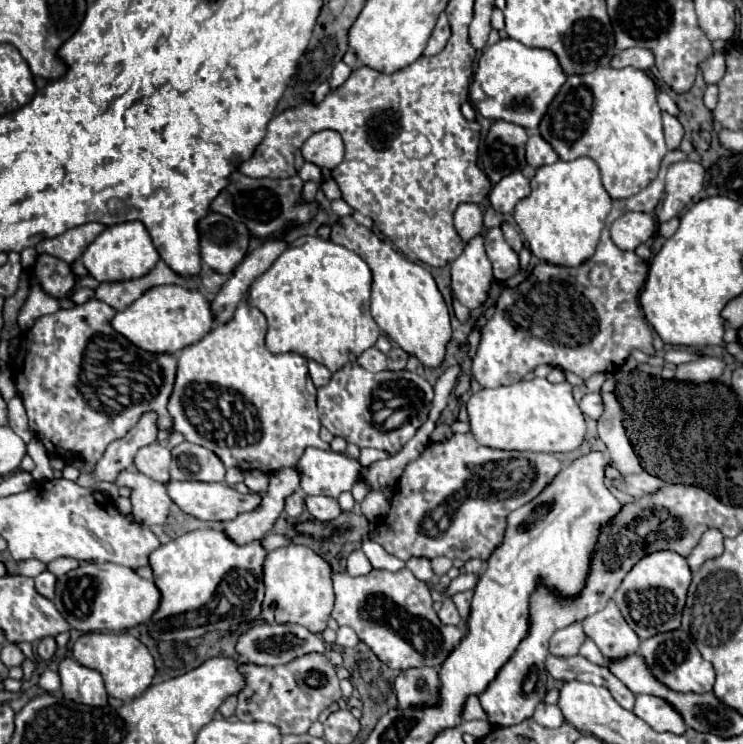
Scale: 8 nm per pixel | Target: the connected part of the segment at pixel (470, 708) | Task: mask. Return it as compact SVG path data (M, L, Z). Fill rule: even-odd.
M476 695L468 697L468 701L466 701L466 705L464 705L462 717L464 717L466 721L470 721L470 719L482 719L482 721L488 721L488 715L486 715L486 711L482 709L482 705L480 705L480 701L478 701Z

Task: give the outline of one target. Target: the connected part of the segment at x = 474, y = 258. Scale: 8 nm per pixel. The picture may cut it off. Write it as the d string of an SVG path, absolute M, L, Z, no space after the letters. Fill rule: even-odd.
M476 235L468 241L462 255L450 263L450 271L454 297L468 309L480 307L494 281L492 265L484 251L484 235Z

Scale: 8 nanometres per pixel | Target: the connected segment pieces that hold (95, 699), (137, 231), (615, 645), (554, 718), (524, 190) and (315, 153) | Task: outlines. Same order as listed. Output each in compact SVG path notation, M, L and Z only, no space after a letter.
M66 657L58 665L58 675L62 679L62 693L70 701L80 701L92 707L106 705L108 693L98 671L80 665L72 657Z
M130 221L130 223L120 223L106 227L94 241L88 245L88 249L82 255L82 265L88 269L88 273L104 283L104 281L128 281L128 279L138 279L146 275L156 263L158 263L158 251L152 245L152 239L146 231L146 227L140 221Z
M610 601L600 613L586 617L582 625L584 625L586 637L598 645L606 663L620 661L628 655L638 653L640 639L624 621L614 601Z
M538 703L536 705L536 711L532 715L532 719L536 723L540 723L542 727L560 727L564 723L564 717L562 717L562 711L556 707L556 705L548 705L548 703Z
M514 171L502 177L490 191L490 203L500 213L512 213L516 203L530 193L530 181L520 173Z
M324 129L304 141L302 155L318 167L336 167L344 159L344 141L338 131Z

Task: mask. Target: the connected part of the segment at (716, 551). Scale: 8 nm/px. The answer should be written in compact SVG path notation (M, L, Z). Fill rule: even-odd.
M708 529L702 539L698 541L698 545L692 549L692 553L686 557L688 559L688 565L692 569L692 573L696 569L700 569L700 565L706 561L706 559L712 559L712 557L718 557L722 551L724 551L724 535L718 531L718 529Z

